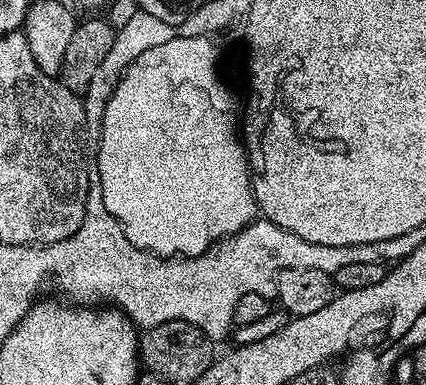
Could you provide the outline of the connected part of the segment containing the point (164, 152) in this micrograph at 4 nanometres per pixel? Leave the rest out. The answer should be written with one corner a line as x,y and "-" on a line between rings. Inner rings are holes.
177,34
174,40
166,40
166,44
158,44
158,48
150,48
139,54
134,64
126,68
106,104
106,112
100,125
100,149
94,154
98,176
102,176
102,204
106,204
106,212
110,212
114,220
118,220
130,244
169,260
177,256
196,258
199,254
205,254
217,242
236,234
258,218
256,191
252,188
252,171
248,168
248,152
242,137
242,106
241,103
240,106
236,103
235,92
224,83
224,78
220,75
220,50
212,42
215,41
207,34
202,36

